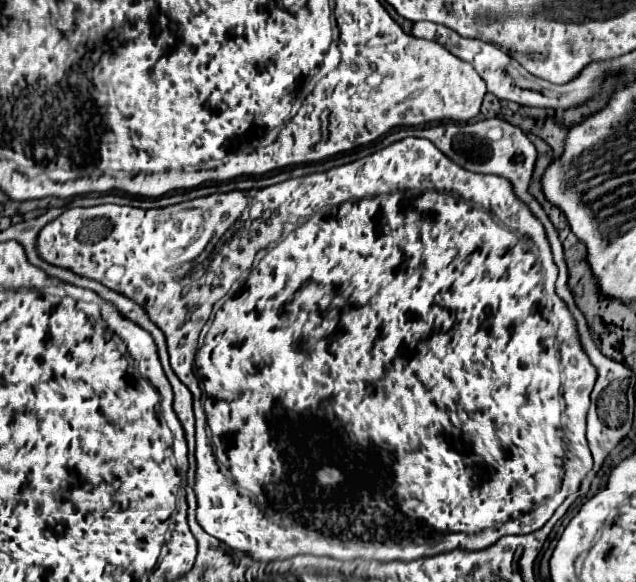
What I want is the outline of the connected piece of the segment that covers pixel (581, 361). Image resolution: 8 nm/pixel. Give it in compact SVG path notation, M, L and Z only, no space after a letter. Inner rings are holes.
M407 137L407 139L401 139L401 141L395 141L395 143L391 143L391 145L389 145L389 147L385 147L385 149L381 149L381 151L377 151L377 153L373 153L373 155L369 155L369 157L363 157L363 159L357 159L357 161L353 161L353 163L347 163L347 165L341 165L341 167L333 167L333 169L329 169L329 171L323 171L323 173L313 173L313 175L305 175L305 177L297 177L297 179L289 179L289 181L285 181L285 183L277 183L277 185L271 185L271 187L265 187L265 189L251 189L251 191L229 191L229 193L215 193L215 195L207 195L207 197L199 197L199 199L193 199L193 201L185 201L185 203L177 203L177 205L169 205L169 207L163 207L163 209L137 209L137 207L119 207L119 205L97 205L97 207L71 207L71 209L67 209L67 211L65 211L65 213L61 213L61 215L59 215L59 217L57 217L57 219L53 219L53 221L51 221L51 223L47 223L47 225L45 225L45 227L43 227L43 229L41 229L41 231L39 231L39 235L37 235L37 247L35 247L35 249L37 249L37 255L39 255L39 257L41 257L41 259L43 259L43 261L47 261L47 263L51 263L51 265L55 265L55 267L63 267L63 269L69 269L69 271L73 271L73 273L75 273L75 275L81 275L81 277L89 277L89 279L93 279L93 281L97 281L97 283L101 283L101 285L105 285L105 287L107 287L107 289L113 289L113 291L117 291L117 293L121 293L121 295L125 295L125 297L127 297L127 299L131 299L131 301L135 301L135 303L137 303L137 305L141 305L141 307L143 307L143 309L145 309L145 311L147 311L147 315L149 315L149 319L151 319L151 321L153 321L153 323L155 323L155 325L157 325L157 327L159 327L159 329L161 329L161 331L163 331L163 333L165 333L165 337L167 337L167 347L169 347L169 357L171 357L171 367L173 367L173 369L175 369L175 373L177 373L177 377L179 377L179 379L181 379L181 381L183 381L183 383L185 383L185 385L187 385L187 387L189 387L189 391L191 391L191 393L193 393L193 397L195 397L195 405L193 405L193 407L195 407L195 419L197 419L197 453L195 453L195 455L197 455L197 481L195 481L195 493L197 493L197 521L199 521L199 525L201 525L201 527L203 527L203 529L205 529L205 531L207 531L207 533L209 533L209 535L213 535L213 537L217 537L217 539L219 539L219 541L223 541L223 543L225 543L225 545L229 545L229 547L233 547L233 549L237 549L237 551L245 551L245 553L249 553L249 555L251 555L251 557L255 557L255 559L257 559L257 561L273 561L273 559L277 559L277 557L293 557L293 555L305 555L305 553L309 553L309 555L329 555L329 557L335 557L335 559L343 559L343 561L347 561L347 559L379 559L379 561L395 561L395 559L399 559L399 561L409 561L409 559L421 559L421 557L429 557L429 555L439 555L439 553L443 553L443 551L453 551L453 549L457 549L457 547L461 547L461 549L471 549L471 551L479 551L479 549L485 549L485 547L489 547L489 545L493 545L493 543L495 543L495 541L497 541L497 539L499 539L499 537L503 537L503 535L523 535L523 533L533 533L533 531L537 531L537 529L541 529L541 527L543 527L543 525L545 525L545 523L547 523L547 521L549 521L549 519L551 519L551 515L553 515L553 513L555 513L555 509L557 509L557 507L559 507L559 505L561 505L561 503L563 503L563 501L565 501L565 497L567 497L567 495L571 495L571 493L575 493L575 491L577 491L577 489L579 489L579 485L581 485L581 481L583 481L583 477L585 477L585 475L587 475L587 473L589 473L589 471L591 471L591 467L593 467L593 457L591 457L591 451L589 451L589 447L587 447L587 439L585 439L585 425L587 425L587 421L586 421L586 417L587 417L587 411L589 411L589 405L591 405L591 397L589 397L589 395L591 395L591 391L593 391L593 385L595 385L595 379L597 379L597 371L595 371L595 369L593 369L593 365L589 365L589 359L587 359L587 357L585 357L585 353L581 353L581 343L579 343L579 341L577 341L577 327L575 327L575 325L573 325L573 317L571 317L571 313L569 313L569 311L567 311L567 305L565 305L565 303L564 303L564 301L563 301L563 300L562 300L562 299L561 299L561 298L560 298L560 297L559 297L559 296L558 296L558 295L557 295L557 293L556 293L556 291L555 291L555 284L556 284L556 280L557 280L557 277L558 277L558 268L557 268L557 266L556 266L556 265L555 265L555 263L554 263L554 261L553 261L553 256L552 256L552 252L551 252L551 248L550 248L550 244L549 244L549 241L547 241L547 237L545 237L545 229L543 229L543 225L541 225L541 223L539 223L539 221L537 221L537 219L535 219L535 217L533 217L533 215L531 215L531 213L529 213L529 211L527 211L527 209L525 209L525 205L521 205L521 201L517 201L517 197L513 197L513 189L509 189L509 181L505 181L505 179L503 179L503 177L497 177L497 175L481 175L481 173L473 173L473 171L467 171L467 169L461 169L461 167L459 167L459 165L457 165L457 163L453 163L453 161L451 161L451 159L449 159L449 157L445 157L445 155L443 155L443 153L441 153L441 151L439 151L439 149L437 149L437 147L435 147L435 145L433 145L433 143L429 143L429 141L425 141L425 139L417 139L417 137ZM285 223L295 223L295 225L299 225L299 227L297 227L297 229L295 229L295 231L293 231L293 233L289 233L289 235L287 235L287 237L285 237L285 239L281 239L281 241L279 241L279 237L281 237L281 233L283 233L283 225L285 225ZM209 241L211 241L211 255L209 255L209 257L207 257L207 261L209 261L209 263L207 263L207 271L209 271L209 275L211 275L211 277L209 277L209 285L207 285L207 287L203 287L203 285L201 285L201 299L207 299L207 305L211 305L211 303L215 303L215 301L217 301L217 299L219 299L219 297L221 297L221 295L225 295L225 293L227 293L227 291L229 291L229 287L231 287L231 285L233 285L233 283L235 283L235 281L237 281L237 279L239 279L239 275L241 275L241 273L245 273L245 271L249 271L249 269L251 269L251 265L253 265L253 259L255 259L255 255L257 255L257 253L259 253L259 251L261 251L261 249L265 249L265 247L267 247L267 245L269 245L269 243L273 243L273 241L279 241L279 243L277 243L277 245L275 245L275 247L273 247L273 251L269 251L269 253L267 253L267 255L265 255L265 257L263 257L263 259L261 259L261 263L259 263L259 265L257 265L257 267L255 267L255 269L251 269L251 273L249 273L249 277L247 277L247 281L245 281L245 285L243 285L243 289L241 289L241 293L239 293L239 295L237 295L237 297L233 297L233 299L229 299L229 301L227 301L227 303L225 303L225 307L223 307L223 309L221 309L221 313L217 313L217 315L215 315L215 319L213 319L213 323L211 323L211 329L209 329L209 337L207 337L207 343L203 343L203 347L199 347L199 349L197 349L197 339L199 339L199 331L201 331L201 327L203 327L203 325L205 325L205 321L207 321L207 317L209 317L209 315L189 315L189 313L211 313L211 307L201 307L201 303L173 303L173 283L175 283L175 281L173 281L173 279L177 279L177 277L181 277L181 275L183 275L183 273L185 273L185 271L189 271L189 269L193 269L193 265L197 265L197 263L201 263L201 249L205 249L205 247L207 247L207 245L209 245ZM207 423L208 423L208 426L209 426L209 428L210 428L210 430L211 430L211 432L212 432L212 433L215 433L215 435L213 435L213 439L215 439L215 441L217 441L217 453L219 453L219 467L221 467L221 469L223 469L223 471L225 471L225 473L229 473L229 477L231 477L231 479L233 479L233 481L235 481L235 485L233 485L233 481L229 481L229 479L227 479L227 477L225 477L225 475L223 475L223 473L221 473L221 471L219 471L219 469L217 469L217 459L215 459L215 457L213 457L213 447L211 447L211 439L209 439L209 435L207 435ZM257 507L259 507L259 509L261 509L261 513L263 513L263 517L257 517ZM455 533L463 533L463 535L471 535L471 539L453 539L453 535L455 535Z

